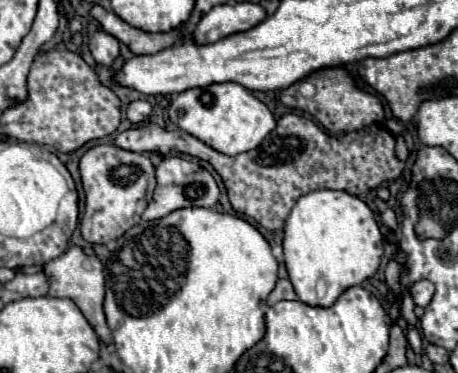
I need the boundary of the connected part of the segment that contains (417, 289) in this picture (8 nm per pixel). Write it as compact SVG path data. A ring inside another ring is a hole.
M418 280L410 286L410 296L416 306L428 306L428 302L434 296L434 284L430 280Z

